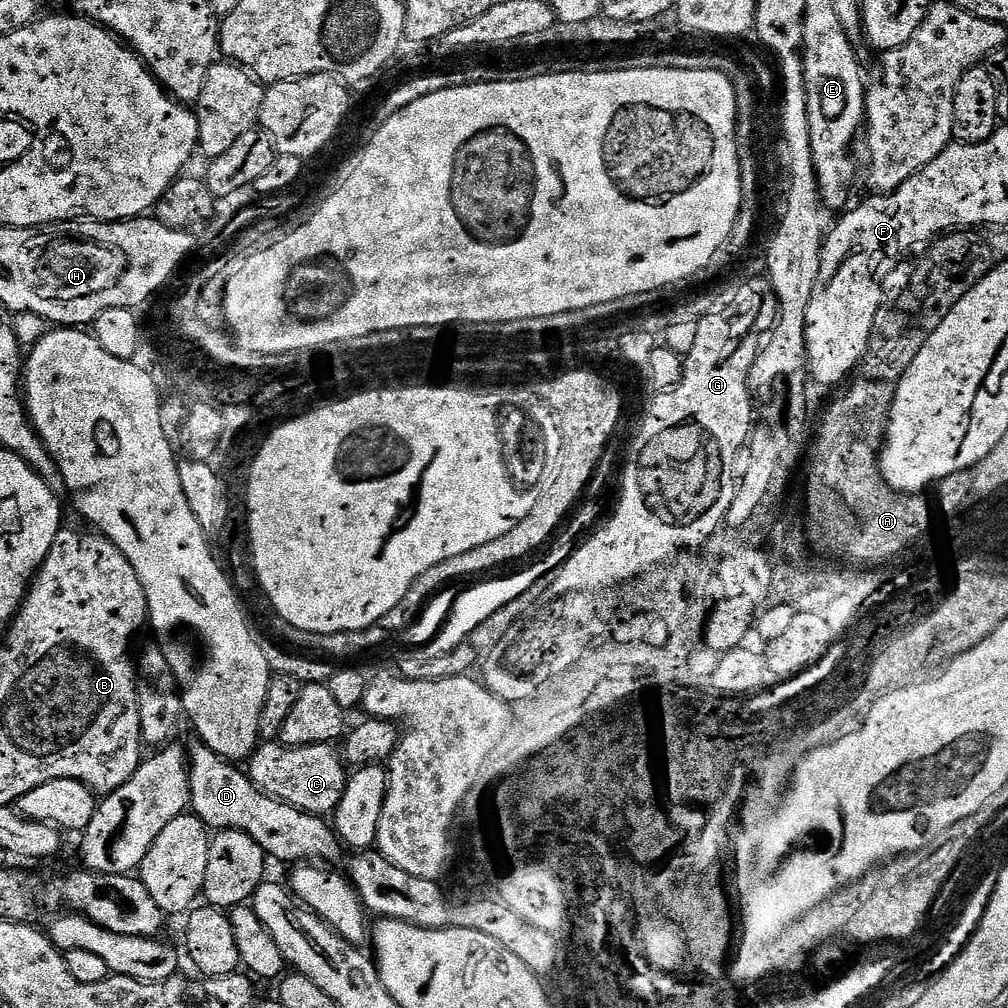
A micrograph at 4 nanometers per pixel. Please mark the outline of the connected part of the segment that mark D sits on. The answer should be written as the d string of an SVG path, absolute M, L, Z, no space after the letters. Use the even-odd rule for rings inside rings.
M196 742L192 748L189 747L189 776L191 778L191 809L205 825L213 831L228 831L236 829L239 832L249 834L260 846L265 855L286 862L319 862L325 865L338 864L344 858L345 845L335 829L320 816L311 815L301 811L300 808L292 807L288 803L282 803L276 797L269 796L267 792L261 791L248 774L225 760L223 756L210 750L203 742Z

